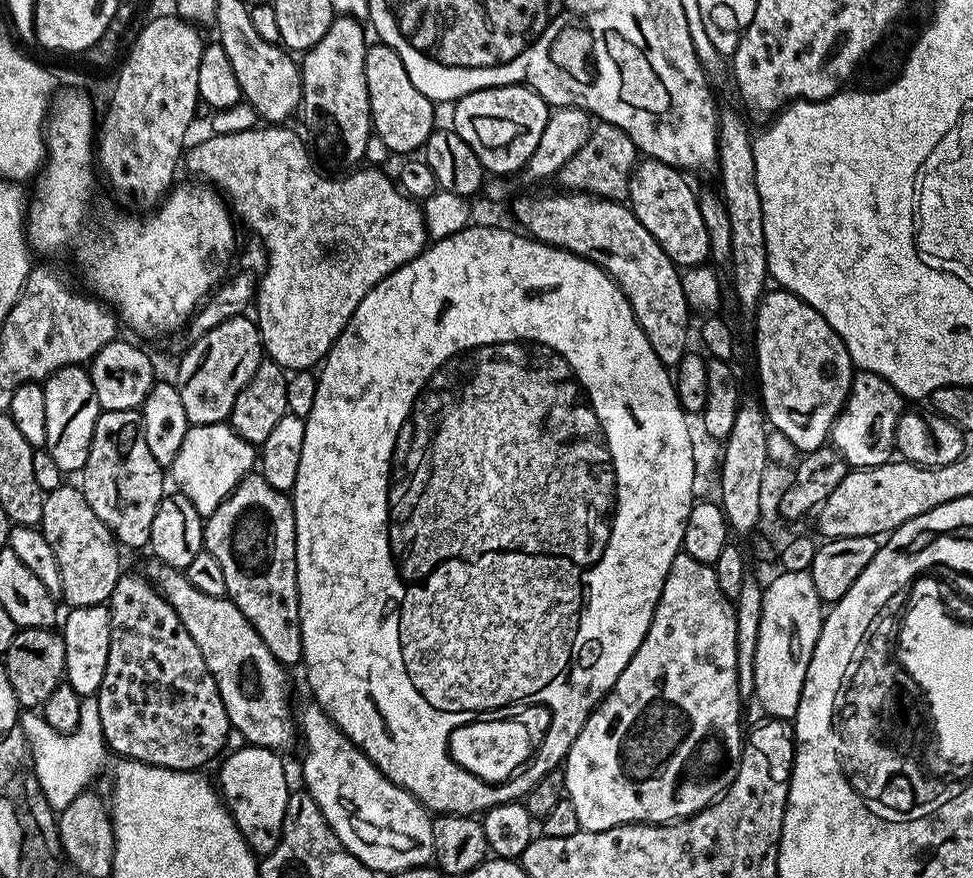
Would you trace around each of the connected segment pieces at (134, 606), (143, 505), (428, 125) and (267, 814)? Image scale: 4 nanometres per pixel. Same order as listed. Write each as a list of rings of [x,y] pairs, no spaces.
[[[125,571],[120,575],[106,605],[110,614],[110,654],[106,654],[106,674],[102,674],[102,686],[95,695],[102,734],[117,757],[159,768],[194,772],[225,751],[228,732],[230,736],[226,706],[222,706],[222,694],[218,694],[218,686],[210,670],[206,670],[206,662],[194,638],[190,638],[190,630],[186,630],[182,618],[174,614],[174,606],[136,572]]]
[[[137,409],[101,411],[82,478],[82,491],[86,502],[90,502],[90,510],[102,518],[117,541],[125,549],[147,549],[154,514],[158,514],[160,499],[166,495],[166,472],[154,462],[154,454],[150,454],[150,446],[146,446],[142,418]]]
[[[379,42],[369,43],[364,69],[366,90],[370,94],[373,133],[386,144],[389,153],[419,153],[437,127],[437,105],[430,98],[426,98],[426,94],[422,94],[422,90],[418,90],[414,82],[410,82],[410,74],[406,74],[406,66],[402,66],[402,58],[398,58],[398,54],[390,50],[390,46]]]
[[[240,746],[237,752],[230,752],[219,761],[218,791],[252,851],[257,857],[263,858],[278,846],[282,834],[282,818],[286,818],[290,785],[284,760],[280,757],[283,755],[270,748],[251,746]]]

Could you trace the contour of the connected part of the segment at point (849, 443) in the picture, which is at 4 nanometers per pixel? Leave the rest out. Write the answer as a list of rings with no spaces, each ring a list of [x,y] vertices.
[[[857,371],[844,403],[844,409],[832,423],[830,444],[844,459],[849,469],[877,468],[893,459],[896,427],[902,411],[900,392],[886,378],[873,372]]]

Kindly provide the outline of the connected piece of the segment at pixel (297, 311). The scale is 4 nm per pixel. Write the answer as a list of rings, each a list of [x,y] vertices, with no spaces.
[[[292,126],[260,127],[264,128],[244,128],[241,132],[224,132],[221,136],[212,136],[209,140],[194,145],[193,148],[191,145],[186,152],[186,168],[188,164],[189,170],[196,175],[193,177],[199,178],[215,189],[230,205],[231,211],[248,223],[249,230],[260,235],[258,240],[267,255],[268,266],[264,269],[264,275],[260,277],[260,287],[256,289],[254,319],[257,328],[260,329],[260,343],[267,359],[273,360],[285,370],[312,370],[328,355],[333,342],[342,334],[346,322],[350,322],[354,310],[358,310],[358,302],[362,302],[362,298],[366,298],[368,291],[378,282],[382,282],[382,278],[386,278],[394,270],[398,270],[403,264],[409,264],[415,256],[419,256],[429,243],[430,235],[424,222],[421,205],[412,197],[405,196],[400,191],[397,181],[393,177],[391,180],[384,170],[376,166],[364,166],[341,175],[344,176],[341,180],[331,180],[312,165],[312,156],[308,153],[303,138],[294,129],[288,128]]]

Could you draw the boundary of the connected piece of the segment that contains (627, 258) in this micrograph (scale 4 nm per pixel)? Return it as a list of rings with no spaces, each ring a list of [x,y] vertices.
[[[555,191],[540,192],[537,196],[517,195],[511,204],[516,220],[521,224],[519,227],[533,240],[541,240],[543,244],[573,252],[603,268],[624,291],[654,354],[658,354],[666,366],[679,364],[681,358],[690,351],[690,309],[682,290],[681,269],[668,257],[666,250],[662,250],[650,230],[638,222],[627,203],[603,200],[589,196],[586,192]]]

